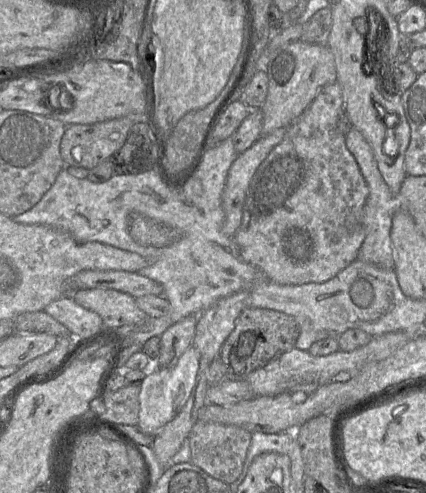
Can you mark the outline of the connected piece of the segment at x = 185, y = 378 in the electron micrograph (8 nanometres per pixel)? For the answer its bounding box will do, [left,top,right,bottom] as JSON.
[137,346,201,434]

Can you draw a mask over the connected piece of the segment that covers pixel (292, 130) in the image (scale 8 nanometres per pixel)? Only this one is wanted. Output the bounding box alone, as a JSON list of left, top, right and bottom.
[234,82,368,283]

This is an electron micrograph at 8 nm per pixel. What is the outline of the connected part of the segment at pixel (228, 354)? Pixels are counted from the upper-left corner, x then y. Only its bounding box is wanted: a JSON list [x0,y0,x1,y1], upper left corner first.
[219,307,300,380]

